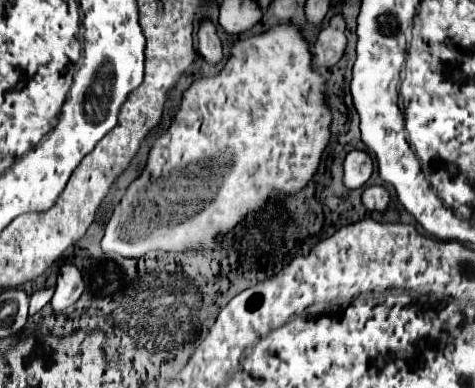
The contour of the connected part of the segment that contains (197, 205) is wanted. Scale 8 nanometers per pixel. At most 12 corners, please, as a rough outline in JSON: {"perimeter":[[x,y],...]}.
{"perimeter":[[298,28],[184,92],[102,248],[212,246],[330,140]]}

